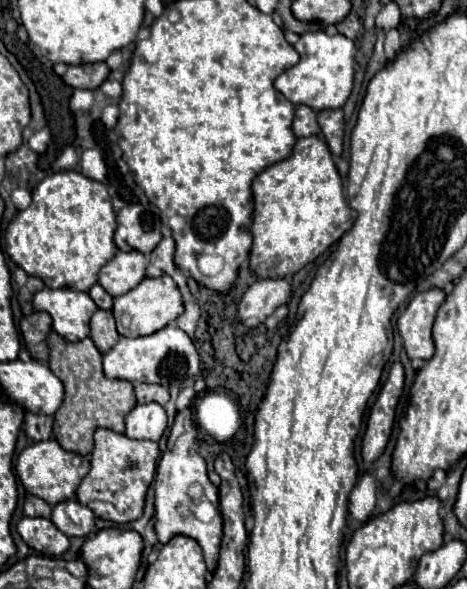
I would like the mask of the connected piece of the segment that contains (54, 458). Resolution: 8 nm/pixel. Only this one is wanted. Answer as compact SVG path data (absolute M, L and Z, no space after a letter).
M54 438L46 442L36 442L24 448L16 460L16 472L26 488L26 492L46 500L50 506L62 502L62 500L74 500L76 498L76 488L82 482L82 478L90 472L90 462L76 454L64 450Z

